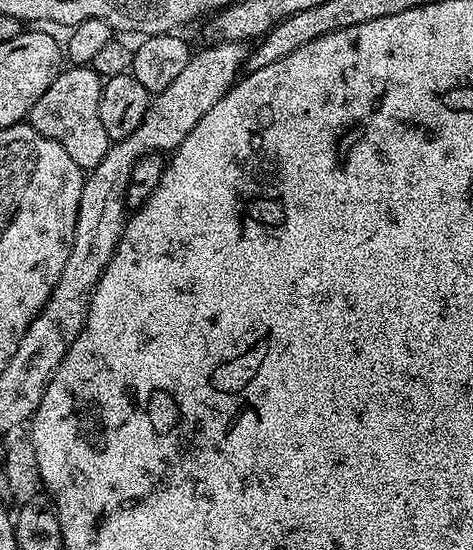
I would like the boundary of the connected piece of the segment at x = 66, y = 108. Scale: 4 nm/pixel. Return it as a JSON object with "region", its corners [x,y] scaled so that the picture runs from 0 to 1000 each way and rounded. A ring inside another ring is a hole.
{"region":[[[142,120],[125,133],[125,140],[78,178],[66,195],[61,224],[68,233],[95,251],[121,258],[154,295],[178,309],[209,300],[235,269],[237,255],[222,244],[222,229],[214,224],[214,164],[218,145],[207,131],[190,120]]]}

